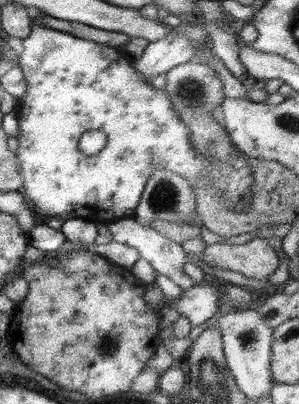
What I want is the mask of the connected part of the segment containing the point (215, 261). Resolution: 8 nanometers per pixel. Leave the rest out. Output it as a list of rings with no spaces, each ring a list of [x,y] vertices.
[[[252,238],[250,241],[232,245],[224,241],[205,245],[203,260],[211,267],[234,270],[246,276],[267,281],[280,263],[278,255],[267,239]]]

